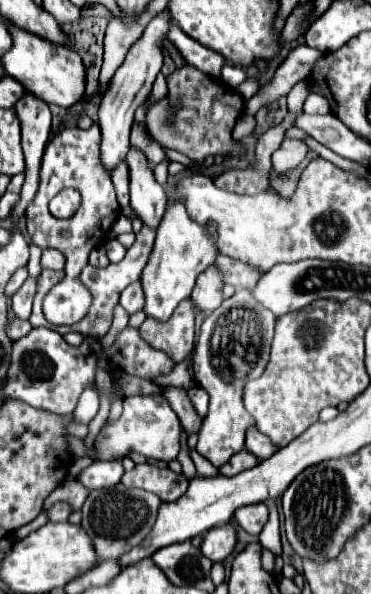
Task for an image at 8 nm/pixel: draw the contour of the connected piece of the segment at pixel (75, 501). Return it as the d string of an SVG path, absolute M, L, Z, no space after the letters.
M67 480L65 484L61 484L51 496L49 496L49 502L69 502L73 506L73 510L79 510L85 502L85 498L89 496L89 490L79 482L79 480Z

